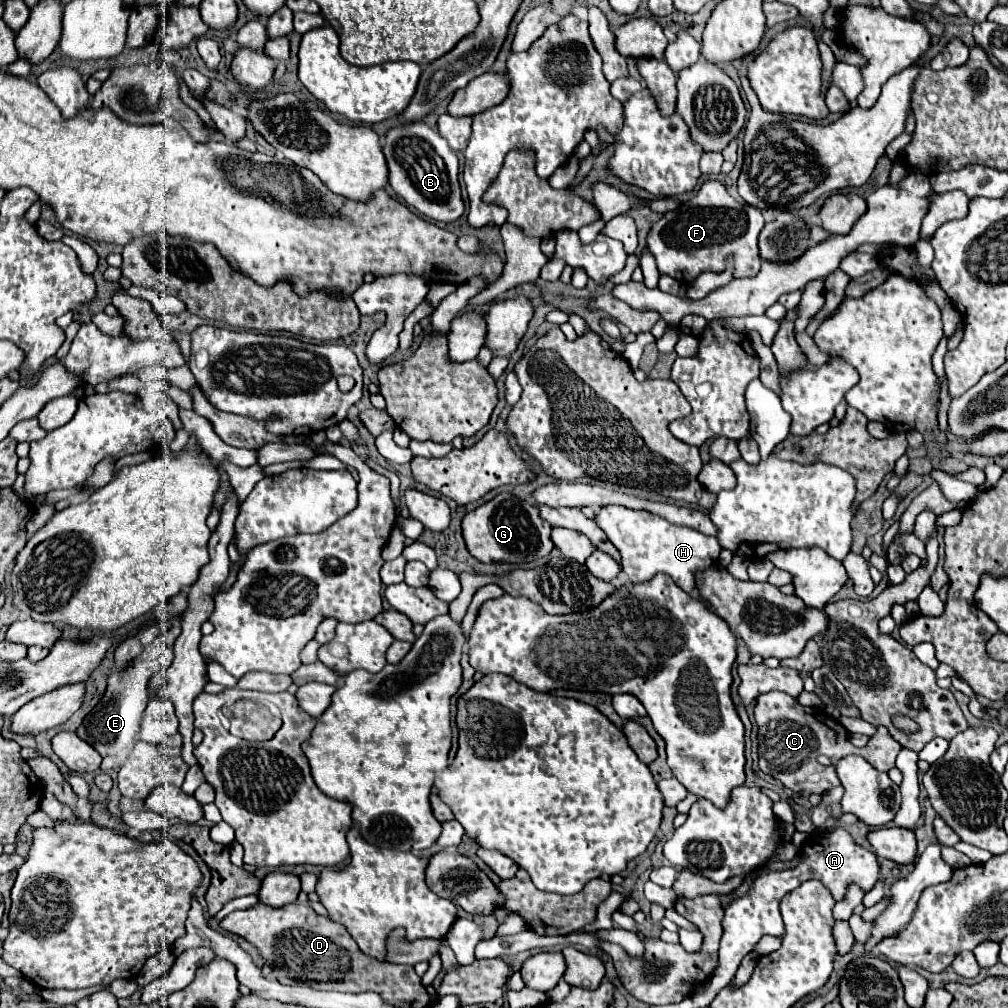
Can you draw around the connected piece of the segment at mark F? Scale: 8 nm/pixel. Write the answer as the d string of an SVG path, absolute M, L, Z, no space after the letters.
M707 181L699 193L665 213L647 235L647 249L657 261L661 275L669 275L679 283L691 283L703 271L723 273L729 255L733 257L733 277L753 277L759 271L757 235L765 225L759 209L737 203L719 181Z

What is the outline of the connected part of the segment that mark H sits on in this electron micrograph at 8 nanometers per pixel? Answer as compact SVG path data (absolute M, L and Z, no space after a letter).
M609 505L597 509L597 525L623 557L623 573L633 581L649 581L657 573L667 573L687 593L695 589L695 571L709 569L719 559L721 547L715 537L703 535L689 527L679 527L649 511L633 511L627 507Z

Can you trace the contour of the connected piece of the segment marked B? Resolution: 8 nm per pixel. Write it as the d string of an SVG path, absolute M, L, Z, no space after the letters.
M421 121L393 127L385 135L383 155L389 169L389 185L407 205L415 207L425 217L443 223L455 221L463 215L465 207L457 181L457 155L435 129Z

